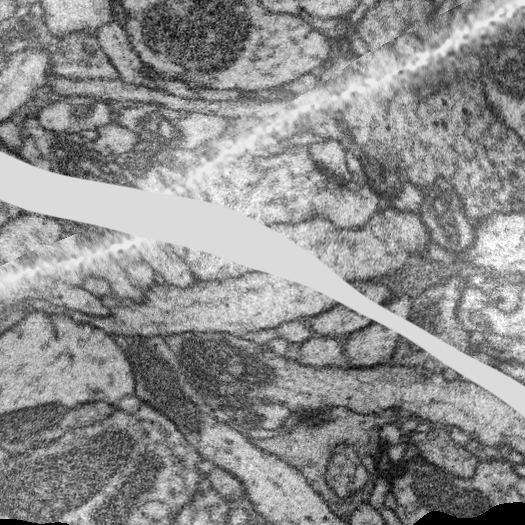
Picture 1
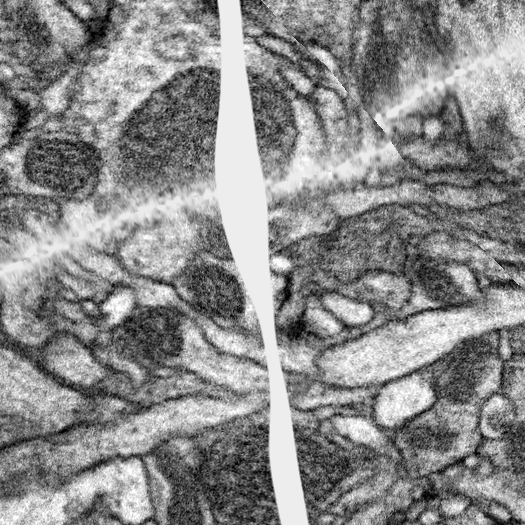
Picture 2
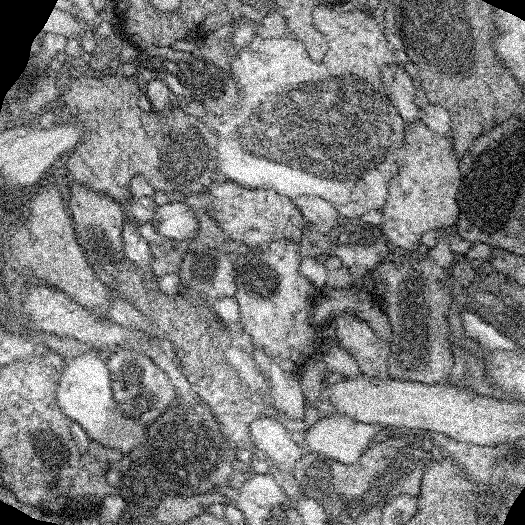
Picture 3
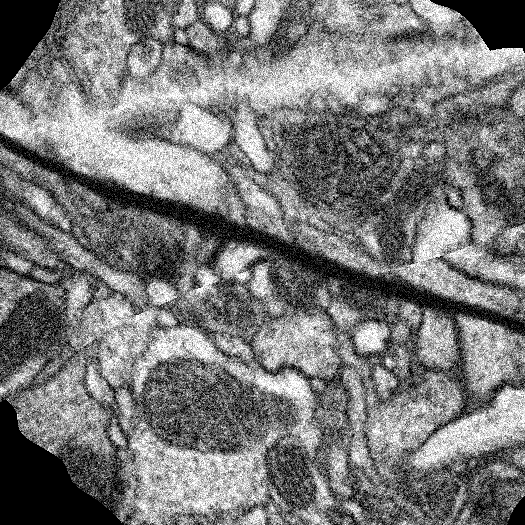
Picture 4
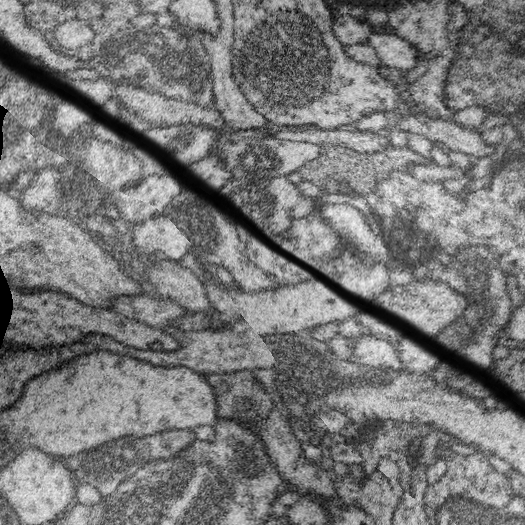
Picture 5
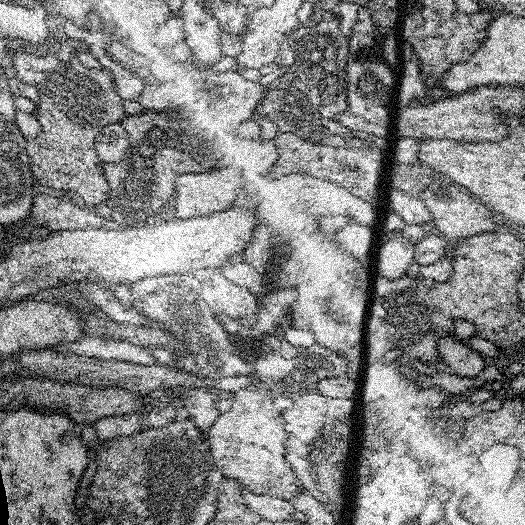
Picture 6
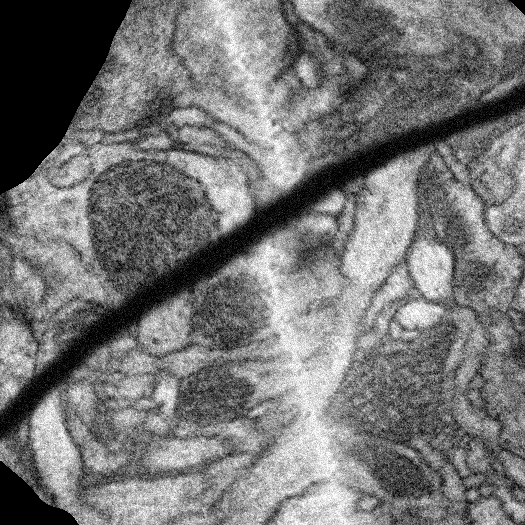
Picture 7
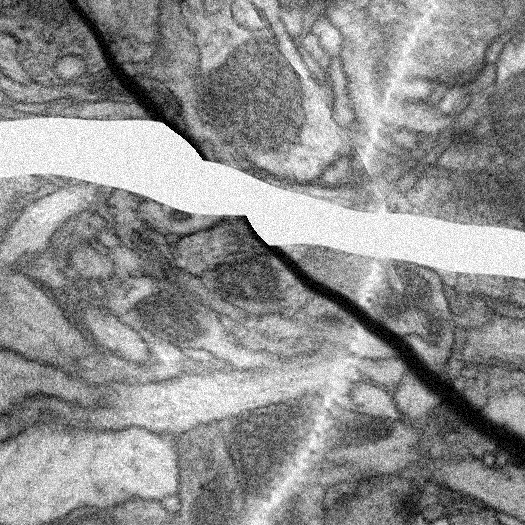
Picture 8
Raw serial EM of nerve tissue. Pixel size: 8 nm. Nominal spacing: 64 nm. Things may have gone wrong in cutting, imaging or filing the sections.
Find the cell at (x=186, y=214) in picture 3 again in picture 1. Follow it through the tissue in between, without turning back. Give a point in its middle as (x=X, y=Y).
(x=29, y=242)

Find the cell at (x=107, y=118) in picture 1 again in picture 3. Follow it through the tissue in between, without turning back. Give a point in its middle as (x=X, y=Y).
(x=303, y=126)

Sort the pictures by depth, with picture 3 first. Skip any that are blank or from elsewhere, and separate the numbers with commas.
3, 6, 4, 2, 7, 8, 5, 1

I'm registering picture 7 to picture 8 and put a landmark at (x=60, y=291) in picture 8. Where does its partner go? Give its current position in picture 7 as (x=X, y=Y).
(x=123, y=467)

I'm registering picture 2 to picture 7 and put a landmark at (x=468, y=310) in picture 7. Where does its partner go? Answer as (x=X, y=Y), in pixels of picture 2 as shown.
(x=398, y=453)

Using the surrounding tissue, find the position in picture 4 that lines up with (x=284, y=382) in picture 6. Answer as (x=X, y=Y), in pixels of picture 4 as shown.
(x=184, y=303)

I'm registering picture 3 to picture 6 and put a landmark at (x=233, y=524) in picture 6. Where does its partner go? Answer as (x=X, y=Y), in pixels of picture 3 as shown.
(x=474, y=117)

